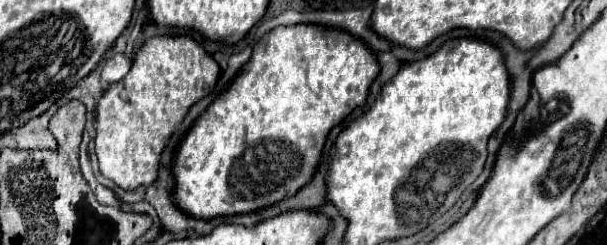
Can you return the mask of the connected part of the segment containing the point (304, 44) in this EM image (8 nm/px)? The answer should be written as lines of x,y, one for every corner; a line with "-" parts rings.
293,24
293,26
277,26
271,32
267,32
253,48
253,56
251,60
239,70
239,74
233,78
233,82
219,94
217,100
211,102
211,106
207,106
207,110
193,122
193,126
185,132
183,140
177,146
177,154
173,160
173,176
175,176
175,190
173,190
173,202
177,202
177,208
183,210
185,214
193,216
193,218
201,218
201,220
213,220
217,216
233,216
233,214
249,214
249,212
257,212
261,208
267,208
283,198
289,198
293,194
299,192
299,188
303,188
315,174
319,160
321,160
321,152
323,152
323,144
327,140
327,134
333,126
341,124
357,106
365,104
367,100
367,92
371,82
375,80
375,76
379,74
379,64
373,56
373,52
367,48
365,42
361,42
359,38
337,30
337,28
329,28
323,24

